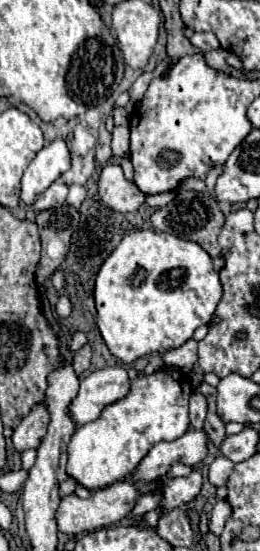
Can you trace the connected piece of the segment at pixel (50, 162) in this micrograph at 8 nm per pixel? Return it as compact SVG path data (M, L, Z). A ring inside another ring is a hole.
M56 139L42 147L22 177L22 203L34 203L44 189L70 169L70 163L70 149L64 139Z

